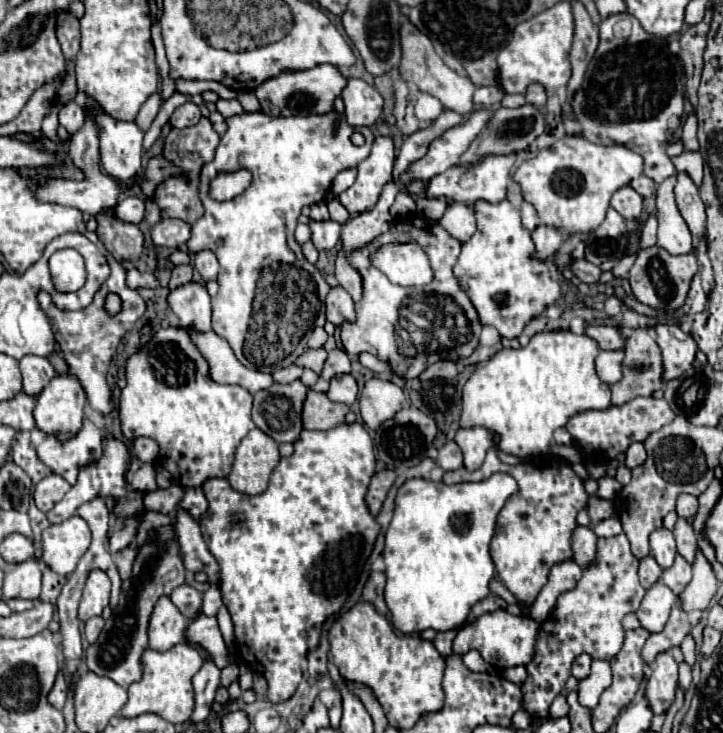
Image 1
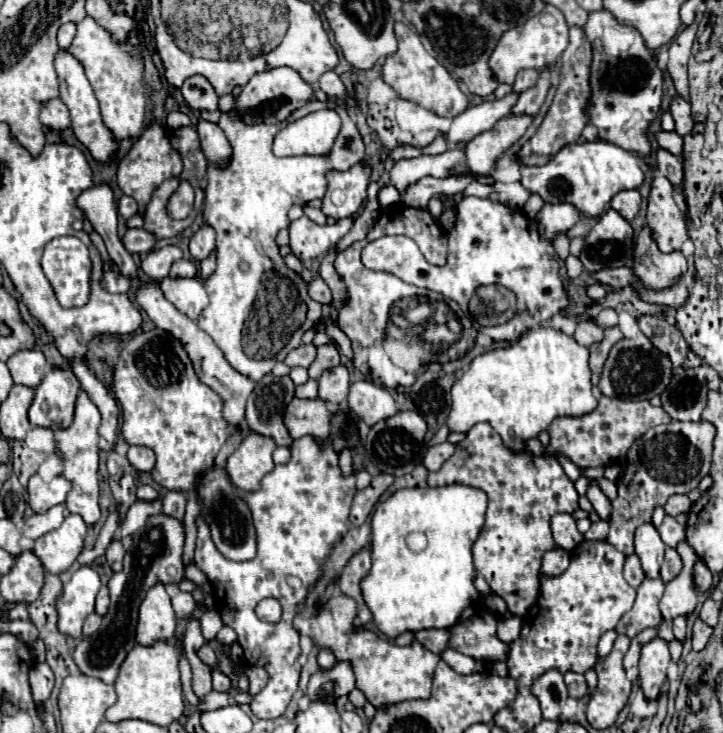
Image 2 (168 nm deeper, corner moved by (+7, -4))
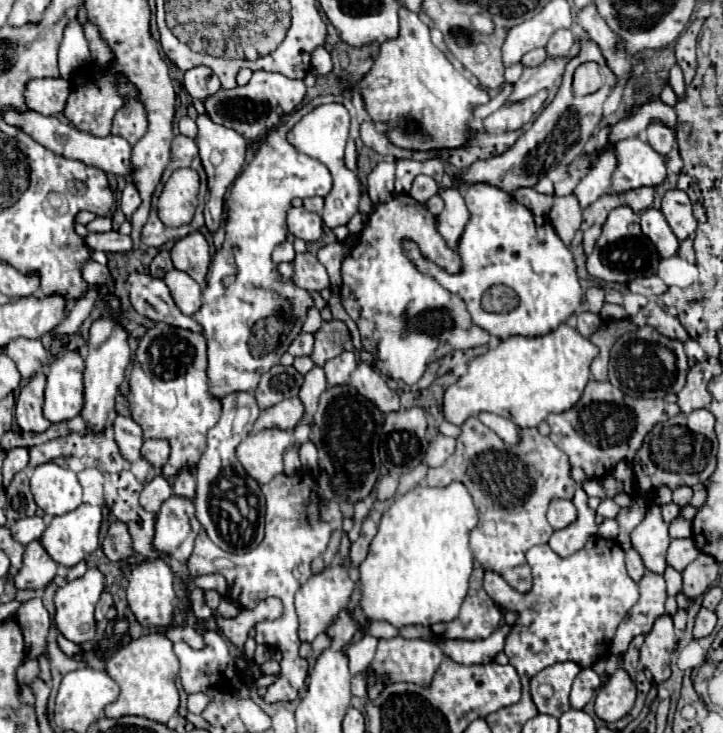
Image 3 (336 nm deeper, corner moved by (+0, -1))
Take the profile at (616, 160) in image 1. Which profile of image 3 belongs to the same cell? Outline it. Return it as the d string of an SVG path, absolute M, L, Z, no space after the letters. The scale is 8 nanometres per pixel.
M627 138L615 146L619 150L619 170L611 178L611 190L617 194L641 186L657 186L667 176L669 156L659 154L641 138Z

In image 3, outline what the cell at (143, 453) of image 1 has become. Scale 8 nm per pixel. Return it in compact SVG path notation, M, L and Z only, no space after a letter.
M145 440L143 458L157 468L165 466L165 462L169 460L169 442L167 440Z

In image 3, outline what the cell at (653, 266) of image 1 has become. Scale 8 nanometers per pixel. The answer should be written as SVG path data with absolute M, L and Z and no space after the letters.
M647 208L641 214L641 230L655 242L661 258L669 258L679 250L679 240L675 238L673 230L669 228L665 216L657 208Z

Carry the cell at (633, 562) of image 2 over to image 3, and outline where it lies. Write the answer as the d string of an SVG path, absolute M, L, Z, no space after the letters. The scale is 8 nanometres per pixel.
M633 548L625 552L625 564L627 564L627 572L629 572L629 576L631 576L635 582L639 582L639 578L645 574L645 566L643 566L641 556L639 556Z

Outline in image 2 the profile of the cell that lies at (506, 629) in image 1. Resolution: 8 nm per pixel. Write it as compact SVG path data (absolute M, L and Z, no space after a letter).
M474 607L464 609L460 621L450 629L452 639L450 647L460 651L476 661L496 663L506 661L510 653L510 645L498 639L496 635L498 619L490 611L478 611Z

